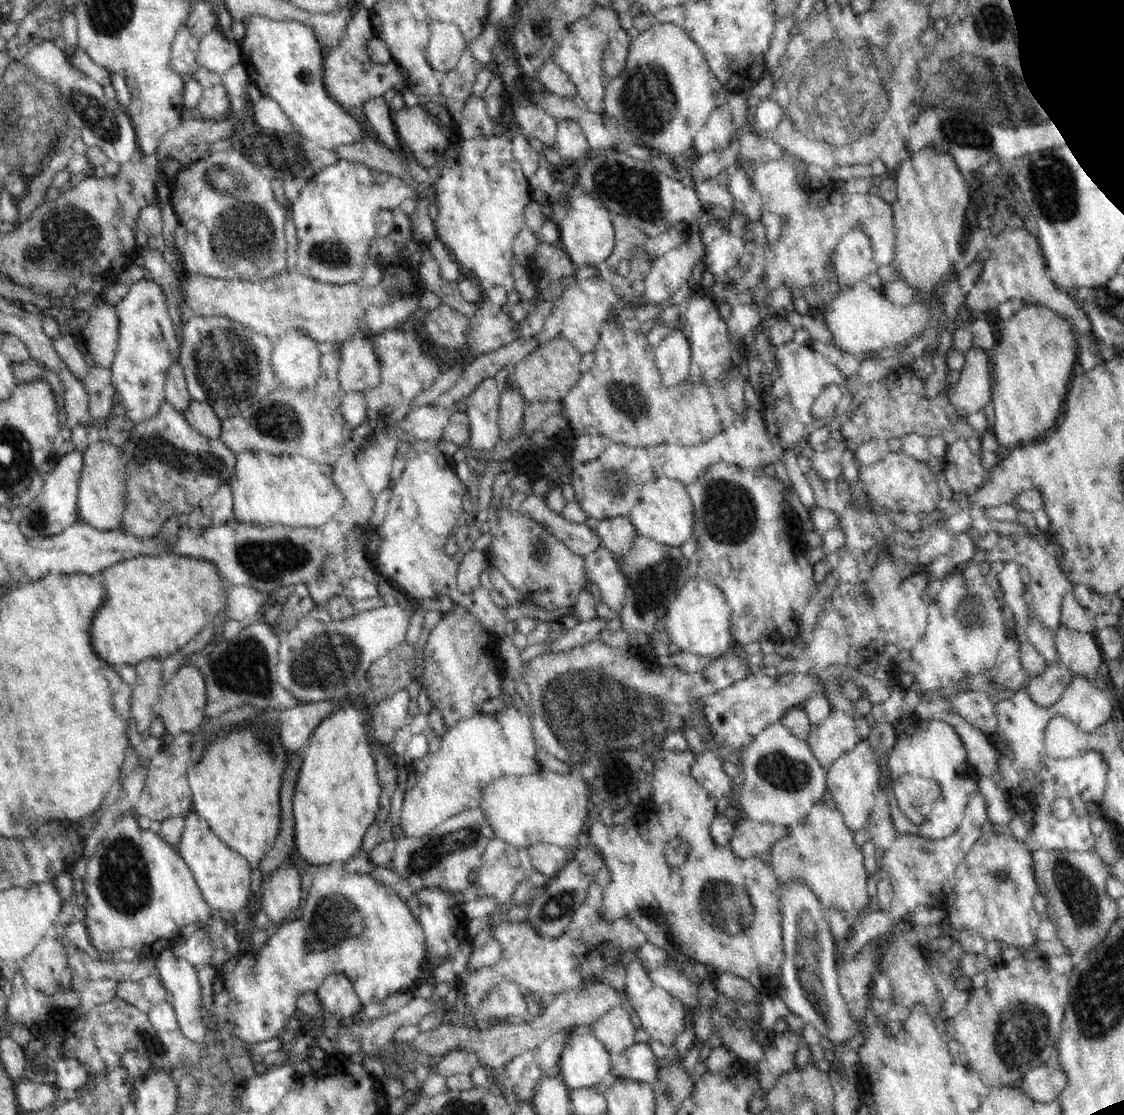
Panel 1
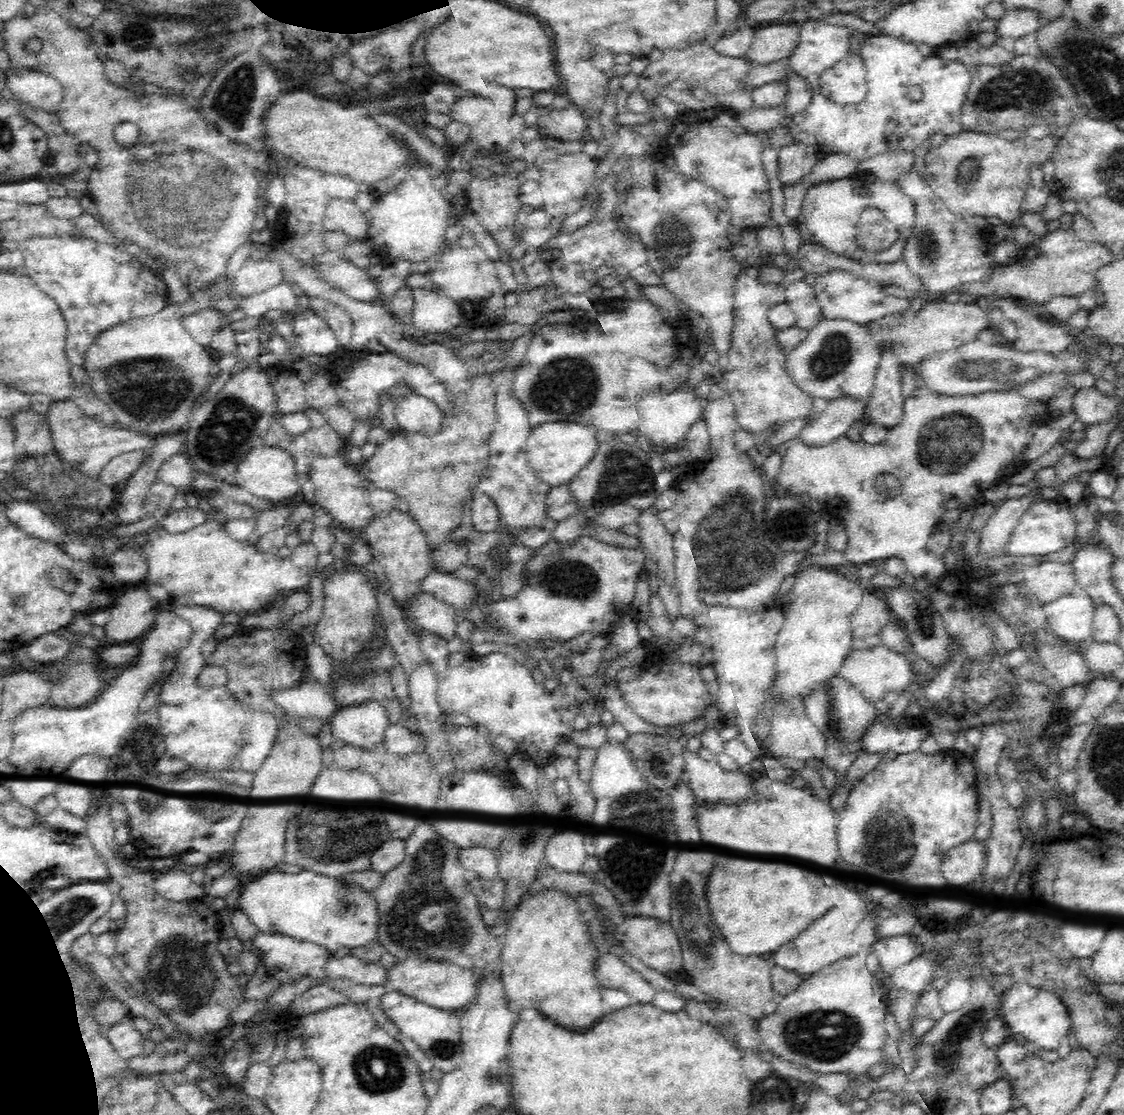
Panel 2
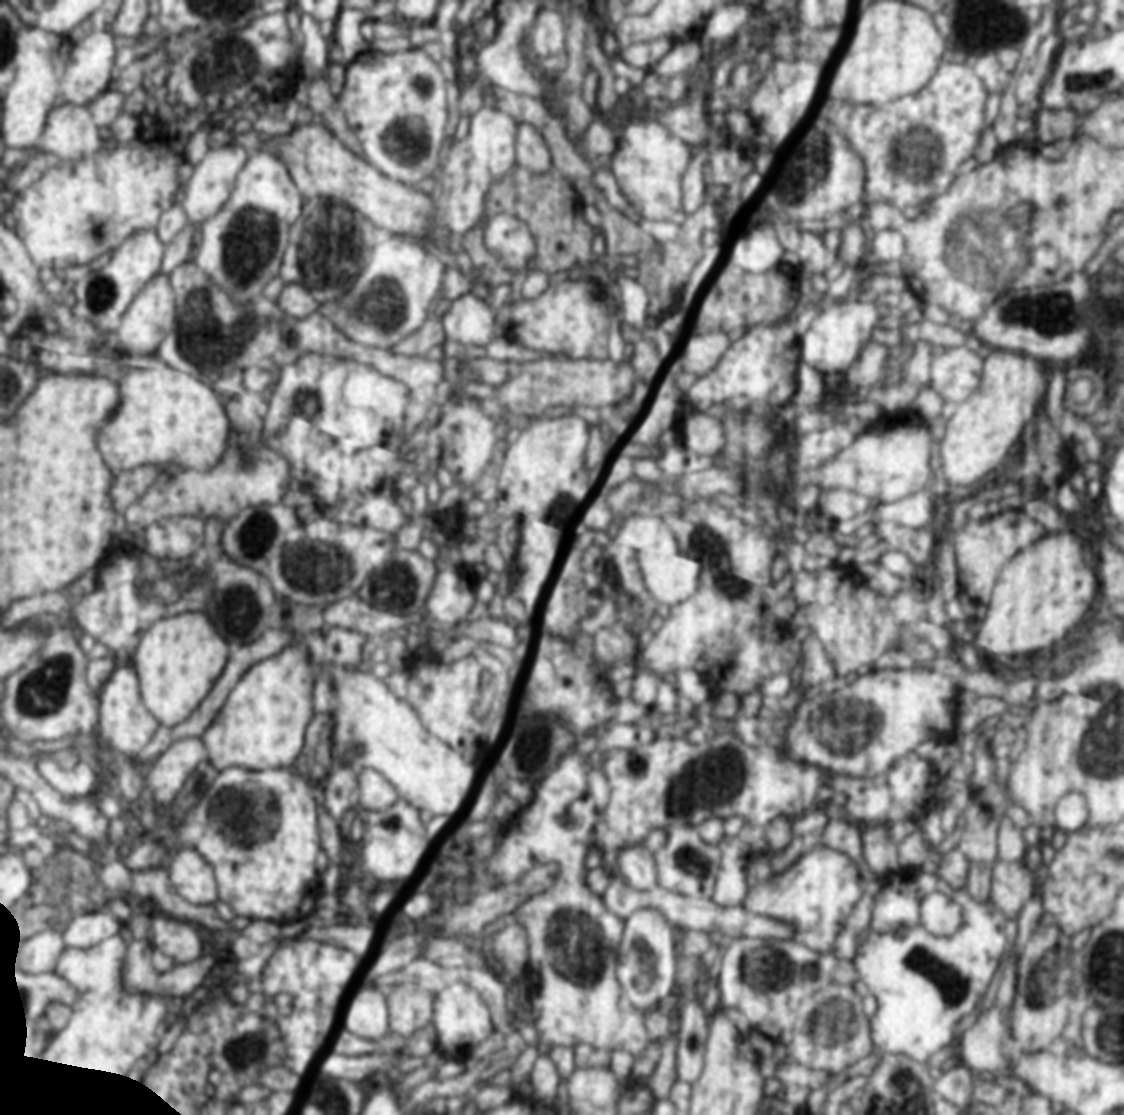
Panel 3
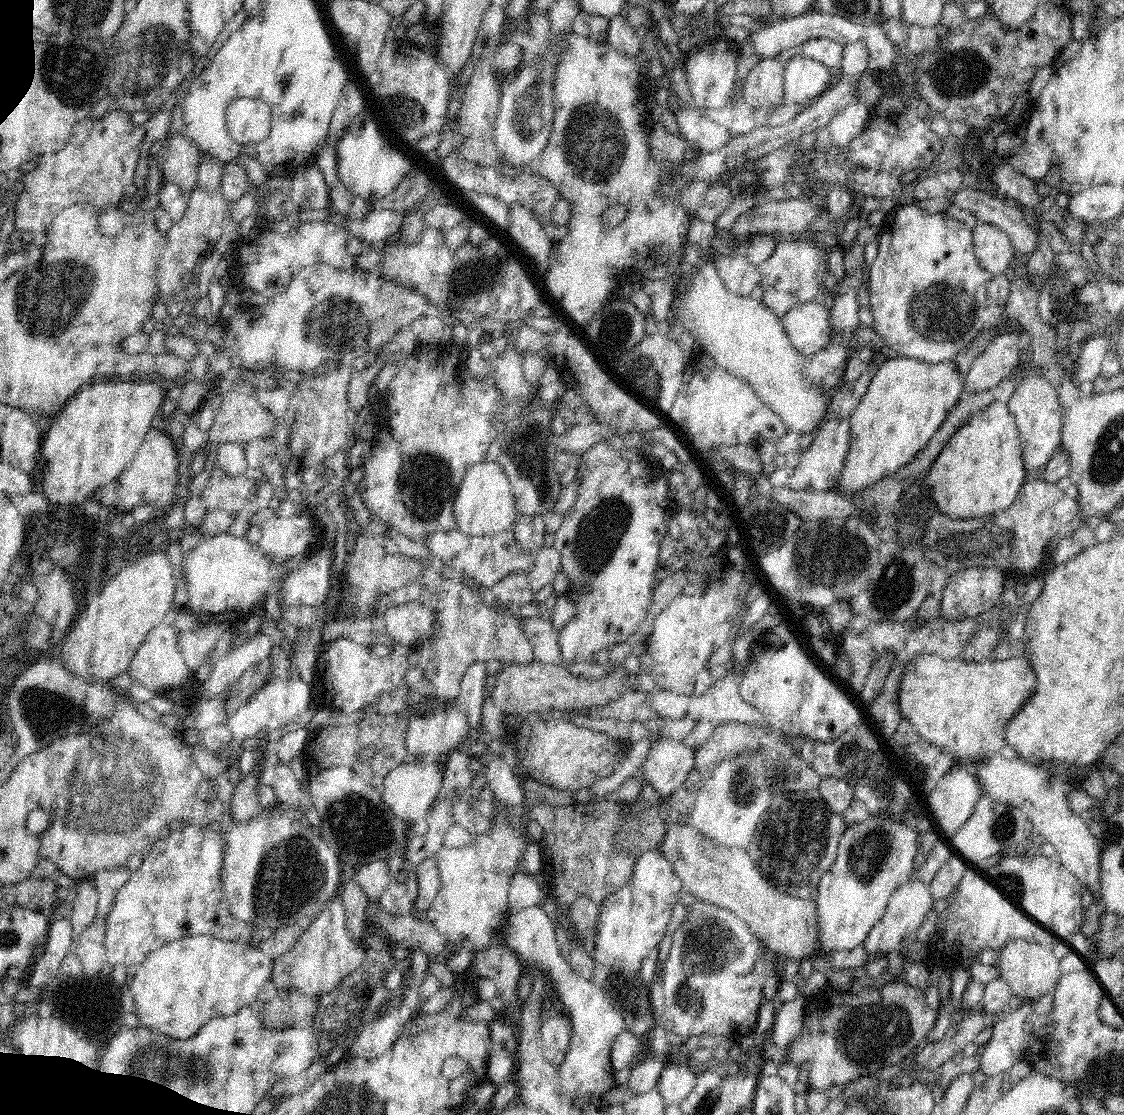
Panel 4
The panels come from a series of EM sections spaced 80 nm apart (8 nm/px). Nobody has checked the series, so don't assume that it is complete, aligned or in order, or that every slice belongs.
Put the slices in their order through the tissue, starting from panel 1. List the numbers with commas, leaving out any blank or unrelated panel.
1, 2, 4, 3

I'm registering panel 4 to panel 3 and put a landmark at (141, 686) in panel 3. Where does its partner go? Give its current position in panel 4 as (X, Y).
(1023, 442)

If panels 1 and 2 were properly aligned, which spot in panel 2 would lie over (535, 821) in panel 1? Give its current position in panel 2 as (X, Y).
(828, 621)

